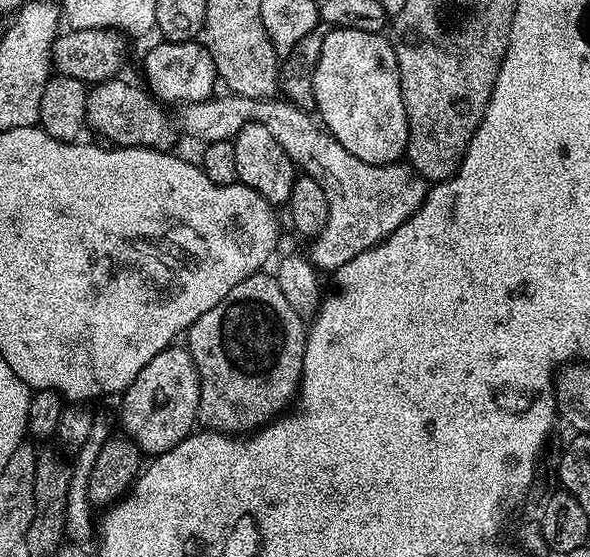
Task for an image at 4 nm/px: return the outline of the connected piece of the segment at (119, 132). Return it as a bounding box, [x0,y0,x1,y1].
[87,77,177,151]

